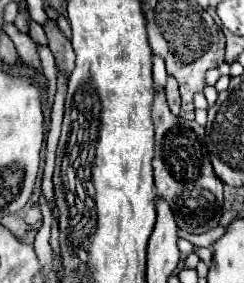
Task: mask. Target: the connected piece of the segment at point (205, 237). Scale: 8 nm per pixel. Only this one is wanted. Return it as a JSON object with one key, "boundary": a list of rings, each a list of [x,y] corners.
{"boundary":[[[218,226],[202,234],[191,234],[187,231],[179,230],[178,236],[190,241],[193,245],[197,247],[207,247],[209,248],[216,240],[218,240],[224,233],[226,228]]]}

